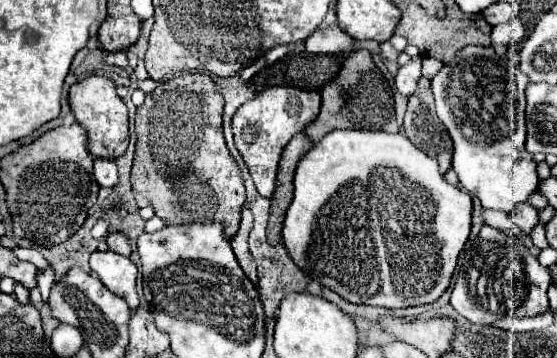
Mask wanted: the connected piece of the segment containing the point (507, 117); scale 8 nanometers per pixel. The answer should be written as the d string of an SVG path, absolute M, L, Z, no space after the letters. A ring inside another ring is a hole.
M467 46L447 62L431 80L431 92L437 104L437 116L453 140L453 168L459 184L481 200L483 208L511 212L515 204L525 202L539 186L537 162L525 150L525 88L529 78L511 64L507 56L497 56L491 46Z

